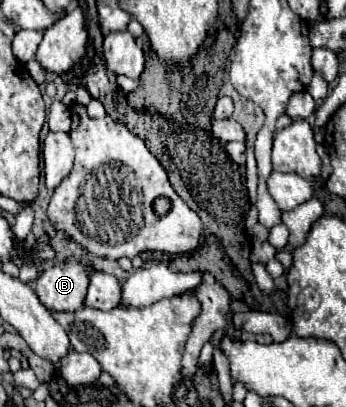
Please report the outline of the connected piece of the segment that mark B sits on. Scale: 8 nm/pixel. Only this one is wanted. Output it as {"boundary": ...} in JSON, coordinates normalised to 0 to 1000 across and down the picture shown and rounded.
{"boundary":[[[225,639],[162,644],[133,658],[98,703],[116,742],[150,767],[214,767],[243,752],[260,673]]]}

